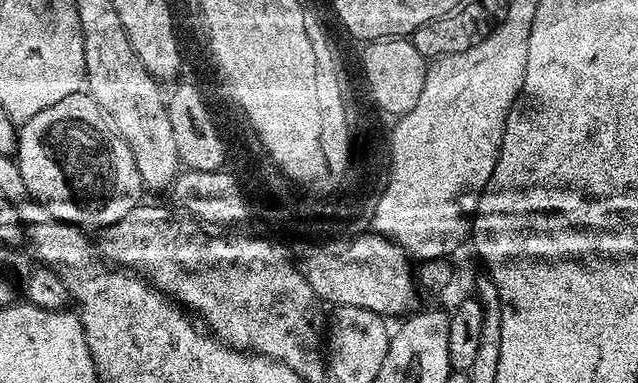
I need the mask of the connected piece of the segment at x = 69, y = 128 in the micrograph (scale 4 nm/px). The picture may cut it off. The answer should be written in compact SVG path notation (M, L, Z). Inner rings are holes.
M85 90L68 98L60 98L56 106L40 110L40 114L21 125L16 161L24 184L30 191L30 197L40 206L44 206L44 210L48 210L52 218L74 224L83 230L101 230L120 222L120 218L124 218L128 210L144 200L140 170L136 170L136 158L132 158L132 150L128 150L124 138L116 134L109 118Z

